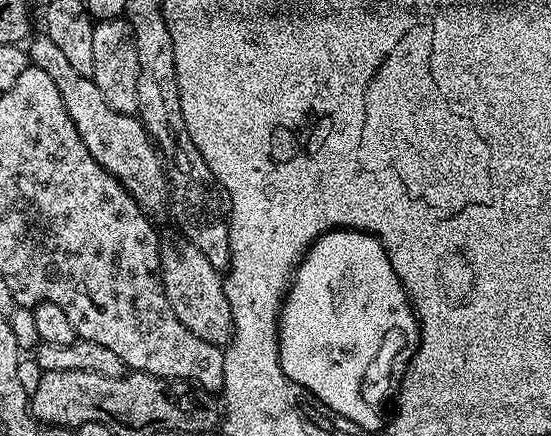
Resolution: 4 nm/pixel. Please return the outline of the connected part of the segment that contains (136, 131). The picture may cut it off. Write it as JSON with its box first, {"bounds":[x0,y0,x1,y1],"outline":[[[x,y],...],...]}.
{"bounds":[27,34,170,214],"outline":[[[44,34],[34,35],[28,41],[27,51],[32,67],[47,70],[51,74],[51,82],[59,86],[59,98],[63,98],[63,106],[67,106],[67,114],[71,122],[75,122],[75,130],[87,146],[91,158],[103,166],[112,176],[124,186],[135,198],[135,202],[147,214],[161,212],[170,207],[169,182],[163,157],[157,150],[157,145],[147,134],[147,130],[136,116],[120,116],[107,102],[103,102],[103,94],[99,94],[99,86],[95,86],[92,76],[79,74],[71,61],[59,51],[59,46],[51,42]]]}

